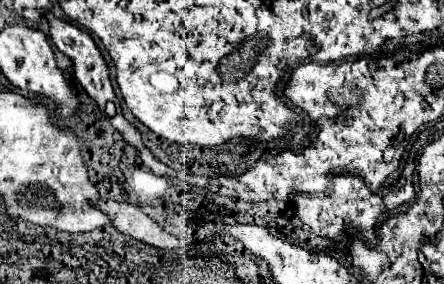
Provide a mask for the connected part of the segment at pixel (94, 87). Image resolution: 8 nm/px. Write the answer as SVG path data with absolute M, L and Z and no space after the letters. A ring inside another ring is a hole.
M50 17L50 37L54 41L54 45L72 59L74 63L74 75L78 79L78 83L84 87L84 91L98 103L98 107L104 113L104 109L108 101L114 101L116 95L110 83L110 71L108 71L108 65L104 61L104 57L100 52L100 49L96 47L94 39L90 37L88 31L68 23L68 21L62 21L62 19L56 19L56 17Z

